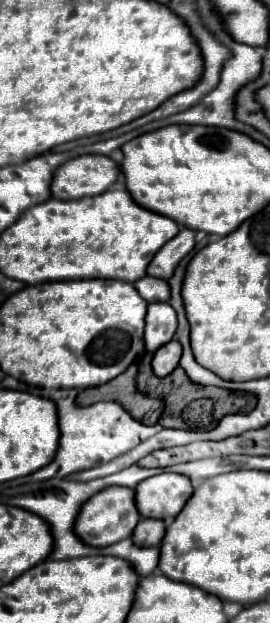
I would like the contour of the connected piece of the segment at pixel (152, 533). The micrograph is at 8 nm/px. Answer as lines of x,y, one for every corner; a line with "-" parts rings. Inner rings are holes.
144,518
138,522
138,526
132,532
132,542
136,546
158,546
160,540
164,538
164,522
162,520
154,520
154,518

